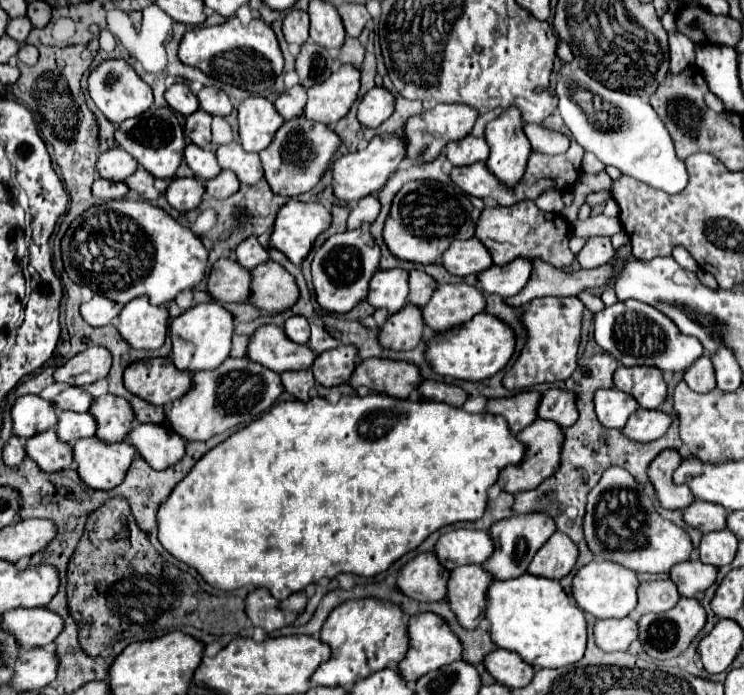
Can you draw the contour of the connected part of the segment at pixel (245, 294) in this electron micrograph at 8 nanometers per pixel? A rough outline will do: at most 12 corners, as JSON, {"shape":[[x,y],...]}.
{"shape":[[218,259],[208,291],[220,303],[250,299],[250,271]]}

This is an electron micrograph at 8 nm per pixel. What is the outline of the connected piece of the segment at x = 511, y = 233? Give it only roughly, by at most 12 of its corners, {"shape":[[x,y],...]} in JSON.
{"shape":[[534,201],[486,207],[476,237],[496,265],[568,267],[570,223]]}

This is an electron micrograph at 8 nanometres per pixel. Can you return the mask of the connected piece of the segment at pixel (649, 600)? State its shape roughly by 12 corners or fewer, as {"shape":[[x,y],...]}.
{"shape":[[670,579],[640,583],[638,613],[664,613],[678,603]]}

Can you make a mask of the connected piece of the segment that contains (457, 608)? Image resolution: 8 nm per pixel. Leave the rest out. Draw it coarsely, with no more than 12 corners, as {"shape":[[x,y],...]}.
{"shape":[[452,569],[448,601],[464,627],[478,627],[490,573]]}

